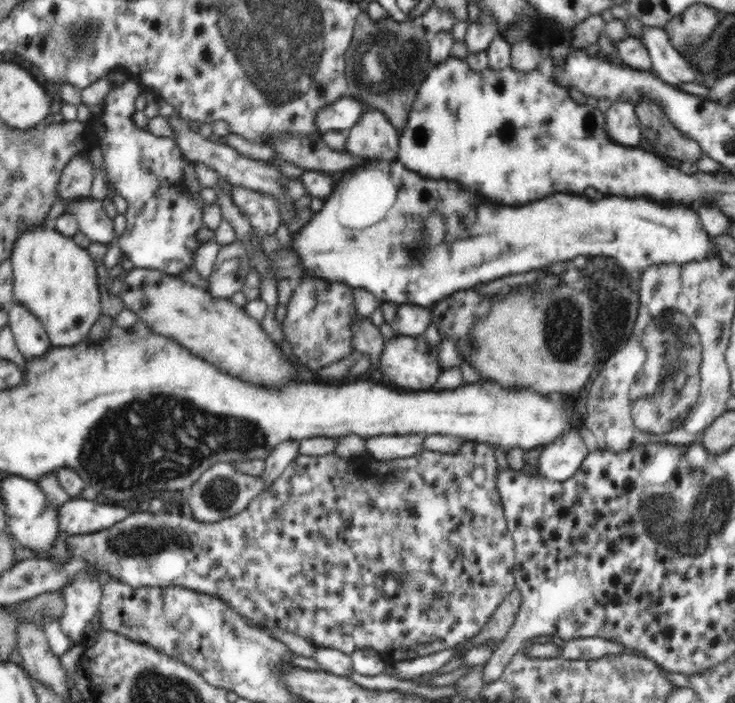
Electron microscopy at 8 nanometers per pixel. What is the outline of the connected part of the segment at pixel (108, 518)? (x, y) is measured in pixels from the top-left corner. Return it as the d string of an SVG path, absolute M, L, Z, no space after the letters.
M70 499L57 507L58 529L72 534L95 534L114 526L131 514L131 509L87 499Z

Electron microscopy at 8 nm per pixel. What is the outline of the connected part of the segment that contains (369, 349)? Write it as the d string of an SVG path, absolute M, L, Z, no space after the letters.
M370 318L356 321L354 324L355 347L358 354L370 357L370 366L379 369L380 357L386 340L380 333L379 327Z

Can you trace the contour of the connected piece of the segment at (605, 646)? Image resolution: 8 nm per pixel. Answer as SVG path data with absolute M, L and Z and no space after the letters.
M584 637L566 641L562 646L562 658L570 659L598 659L602 655L620 654L638 654L634 649L625 648L624 645L609 641L602 637Z

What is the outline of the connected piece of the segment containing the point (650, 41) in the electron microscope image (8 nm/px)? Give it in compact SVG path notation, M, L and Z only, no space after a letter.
M643 25L641 41L648 49L653 74L663 82L674 86L696 83L709 88L717 82L717 74L701 74L690 66L671 45L663 28Z

